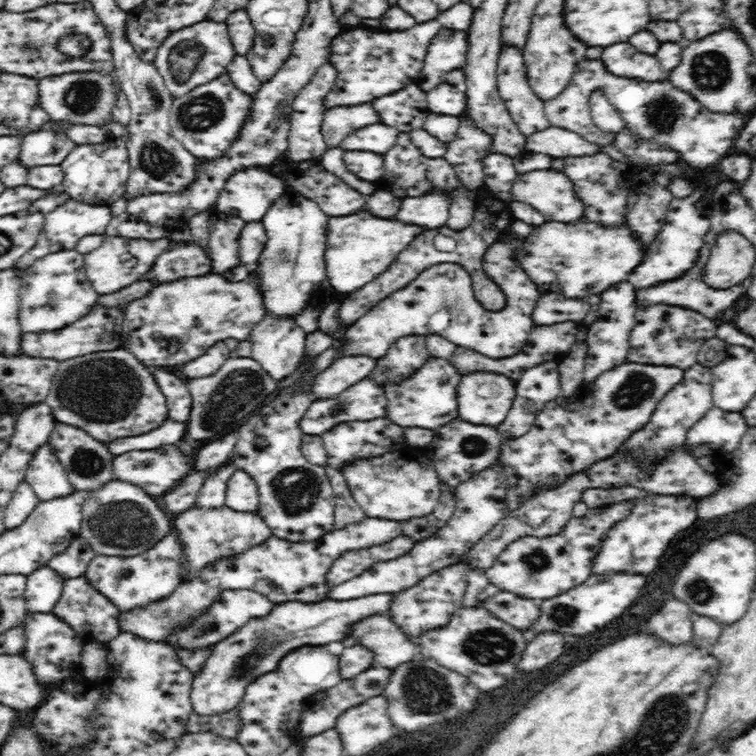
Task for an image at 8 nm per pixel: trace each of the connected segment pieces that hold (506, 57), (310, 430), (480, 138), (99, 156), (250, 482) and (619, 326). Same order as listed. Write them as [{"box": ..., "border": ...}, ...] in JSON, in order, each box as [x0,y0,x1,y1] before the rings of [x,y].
[{"box":[497,46,550,137],"border":[[[503,46],[497,64],[497,89],[502,100],[505,102],[511,117],[518,125],[520,132],[528,137],[538,130],[550,128],[550,121],[544,114],[544,101],[540,100],[528,84],[525,62],[523,59],[522,48],[513,46]]]},{"box":[299,377,387,436],"border":[[[369,377],[356,382],[354,386],[346,388],[335,398],[327,400],[315,400],[308,408],[306,414],[300,420],[299,425],[303,434],[321,436],[323,432],[334,428],[334,425],[354,420],[374,420],[374,418],[386,418],[387,399],[384,388],[379,384],[374,384]]]},{"box":[442,112,492,189],"border":[[[465,112],[458,116],[460,119],[460,128],[453,142],[446,144],[446,156],[442,160],[448,161],[454,170],[458,173],[458,177],[465,184],[466,188],[474,189],[484,186],[484,165],[482,159],[487,150],[491,147],[492,137],[483,130],[476,128],[473,122],[465,115]]]},{"box":[59,132,130,206],"border":[[[112,132],[108,133],[106,142],[102,142],[102,144],[76,145],[59,165],[64,171],[64,182],[60,187],[68,193],[69,198],[92,205],[110,206],[125,194],[130,174],[129,154],[126,141],[122,140],[120,136],[113,136]]]},{"box":[225,468,259,512],"border":[[[237,468],[227,482],[225,505],[238,512],[257,512],[259,492],[254,479]]]},{"box":[584,282,636,384],"border":[[[628,282],[614,284],[600,293],[601,302],[598,308],[598,320],[588,326],[588,334],[585,342],[588,344],[588,356],[586,356],[586,370],[584,380],[592,384],[602,372],[613,370],[616,366],[624,364],[630,350],[628,336],[634,328],[634,312],[636,312],[636,292]]]}]

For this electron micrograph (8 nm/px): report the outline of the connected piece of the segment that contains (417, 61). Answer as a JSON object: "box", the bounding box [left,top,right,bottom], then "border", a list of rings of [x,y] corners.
{"box":[324,20,443,108],"border":[[[438,20],[416,23],[410,30],[378,31],[365,25],[342,30],[338,40],[332,42],[332,52],[328,62],[338,71],[334,88],[324,98],[326,108],[334,106],[356,106],[371,103],[374,99],[392,92],[398,92],[414,82],[414,78],[422,70],[426,56],[426,48],[430,40],[443,28]]]}

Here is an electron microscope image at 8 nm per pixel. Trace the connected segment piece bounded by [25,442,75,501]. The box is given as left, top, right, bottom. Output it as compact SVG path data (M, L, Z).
M46 442L36 450L30 461L25 481L41 501L68 496L75 488L69 482L66 469L62 468L50 443Z

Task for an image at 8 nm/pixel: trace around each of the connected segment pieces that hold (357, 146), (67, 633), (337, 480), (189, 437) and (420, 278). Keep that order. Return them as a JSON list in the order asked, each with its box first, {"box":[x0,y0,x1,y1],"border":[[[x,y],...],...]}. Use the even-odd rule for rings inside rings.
[{"box":[340,124,398,154],"border":[[[372,124],[368,128],[356,130],[354,134],[346,136],[340,144],[344,150],[368,150],[376,154],[388,152],[398,140],[398,130],[384,124]]]},{"box":[22,613,86,686],"border":[[[29,613],[22,627],[26,635],[26,644],[22,653],[31,663],[33,673],[41,684],[50,686],[50,682],[63,682],[70,677],[73,669],[80,666],[80,654],[86,642],[55,614]]]},{"box":[325,465,366,529],"border":[[[325,465],[326,475],[334,493],[334,529],[341,529],[366,518],[362,507],[354,500],[346,479],[338,469]]]},{"box":[178,354,277,456],"border":[[[234,354],[226,359],[214,376],[206,376],[202,380],[188,382],[192,394],[192,414],[188,420],[186,436],[178,442],[183,454],[194,456],[203,447],[201,441],[218,440],[224,434],[233,434],[240,428],[242,420],[256,412],[261,406],[274,396],[277,382],[270,377],[262,366],[252,358],[240,358]]]},{"box":[336,239,540,359],"border":[[[518,239],[500,240],[484,254],[484,272],[500,285],[506,295],[504,310],[488,312],[482,308],[482,303],[473,291],[470,273],[465,267],[456,263],[435,264],[423,270],[410,284],[374,305],[352,327],[348,327],[344,336],[336,340],[338,345],[342,345],[340,357],[368,356],[380,359],[386,356],[389,347],[394,346],[399,338],[420,334],[440,334],[457,347],[472,348],[490,358],[518,354],[534,328],[532,312],[540,298],[540,290],[518,263],[516,250]]]}]

